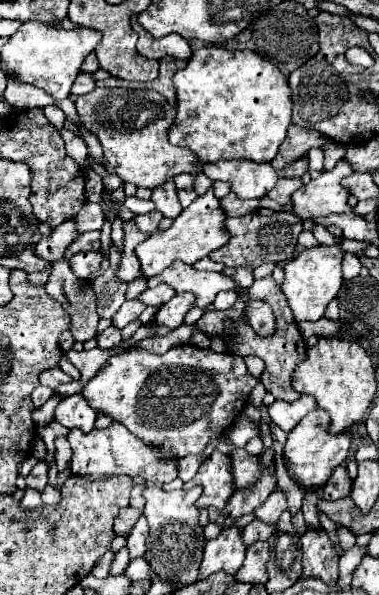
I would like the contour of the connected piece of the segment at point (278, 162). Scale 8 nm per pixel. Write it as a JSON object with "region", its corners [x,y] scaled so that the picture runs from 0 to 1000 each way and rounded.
{"region":[[[760,213],[760,227],[734,250],[734,261],[718,267],[718,281],[739,284],[765,277],[770,271],[807,261],[823,247],[850,247],[865,237],[860,227],[839,227],[839,220],[807,220],[797,213]]]}

